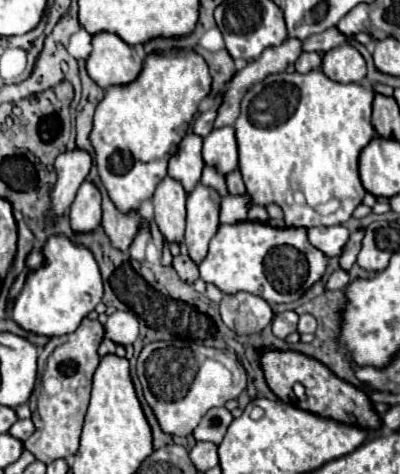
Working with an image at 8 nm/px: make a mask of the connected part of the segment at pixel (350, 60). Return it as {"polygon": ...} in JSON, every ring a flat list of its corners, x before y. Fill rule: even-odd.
{"polygon":[[343,44,343,46,337,46,335,50,329,50,323,56,321,70,327,78,331,78,339,84,359,82,367,74,363,56,351,44]]}

